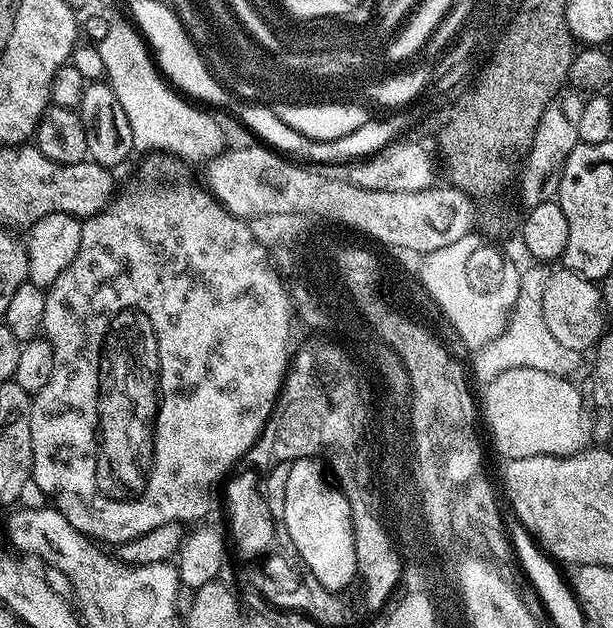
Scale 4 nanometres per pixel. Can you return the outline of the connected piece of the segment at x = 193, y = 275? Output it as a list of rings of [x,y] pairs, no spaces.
[[[153,153],[146,159],[149,160],[142,165],[141,176],[138,177],[137,183],[131,184],[122,195],[120,192],[100,213],[92,215],[92,217],[82,222],[79,253],[75,253],[75,261],[71,261],[71,265],[67,265],[67,269],[63,269],[63,273],[59,273],[59,277],[55,277],[55,281],[45,291],[45,308],[43,309],[43,325],[41,329],[44,338],[49,340],[51,349],[55,353],[55,369],[51,373],[51,381],[47,381],[47,385],[43,385],[43,389],[38,395],[32,396],[31,453],[33,454],[33,478],[31,481],[35,485],[39,485],[39,489],[43,489],[46,500],[56,507],[59,513],[63,513],[63,517],[67,517],[67,521],[71,521],[71,525],[75,530],[88,535],[90,539],[101,545],[106,545],[105,543],[114,543],[114,545],[126,543],[135,537],[143,537],[143,533],[151,533],[151,529],[157,528],[159,525],[167,525],[168,523],[189,525],[194,521],[204,520],[201,518],[208,513],[209,506],[213,503],[213,483],[219,482],[222,478],[221,483],[255,445],[257,438],[260,437],[261,431],[265,427],[265,423],[269,419],[269,415],[273,411],[273,407],[277,404],[282,383],[285,381],[286,372],[289,370],[291,362],[291,347],[289,349],[291,340],[286,336],[286,332],[291,332],[288,328],[289,306],[285,300],[285,292],[278,286],[277,279],[273,277],[272,272],[265,265],[265,255],[262,255],[261,247],[257,240],[258,232],[256,230],[252,231],[249,228],[250,224],[246,220],[239,218],[238,215],[231,214],[214,197],[212,191],[206,189],[202,184],[201,188],[199,184],[192,183],[185,176],[184,169],[186,170],[186,168],[183,166],[182,160],[166,153]]]

